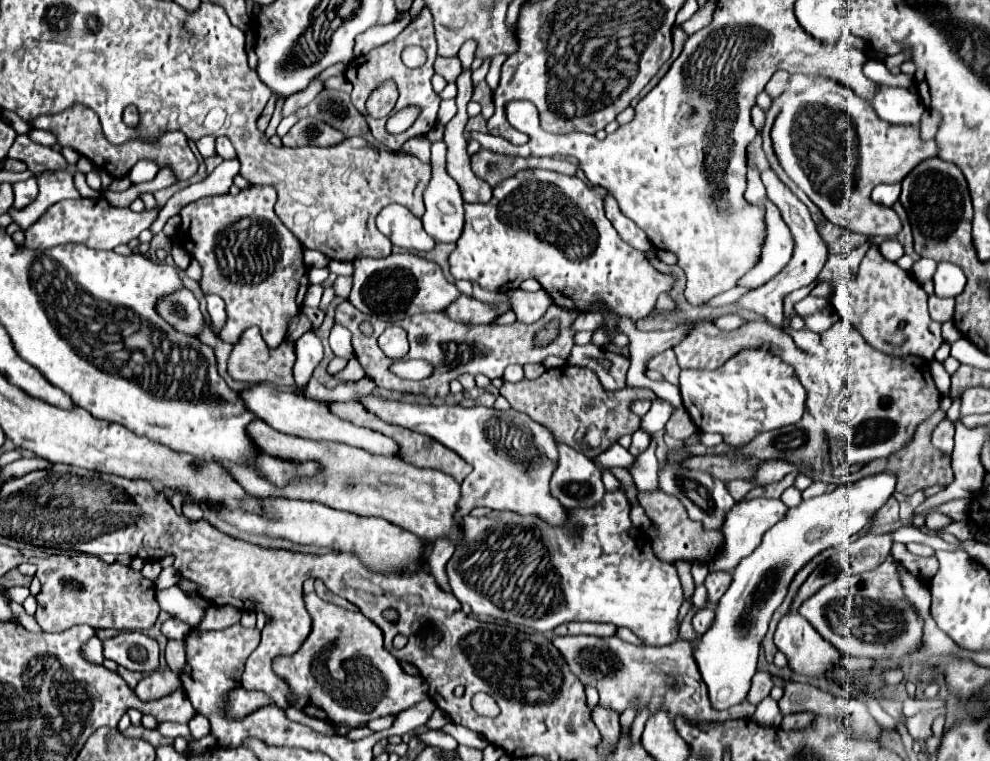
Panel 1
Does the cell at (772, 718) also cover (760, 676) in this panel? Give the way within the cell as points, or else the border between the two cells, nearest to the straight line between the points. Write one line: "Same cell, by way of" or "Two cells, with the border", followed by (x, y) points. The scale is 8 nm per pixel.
Two cells, with the border (756, 706), (759, 705), (759, 703), (763, 699), (766, 699), (770, 696)

